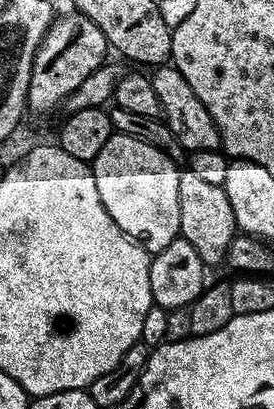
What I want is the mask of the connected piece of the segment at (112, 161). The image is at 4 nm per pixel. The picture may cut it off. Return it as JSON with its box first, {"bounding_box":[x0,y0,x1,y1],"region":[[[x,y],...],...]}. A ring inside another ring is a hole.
{"bounding_box":[92,132,180,254],"region":[[[115,132],[108,144],[100,148],[100,156],[94,158],[92,173],[100,200],[104,200],[104,208],[108,208],[108,216],[149,254],[160,253],[180,237],[180,170],[160,148],[136,140],[136,136]]]}

